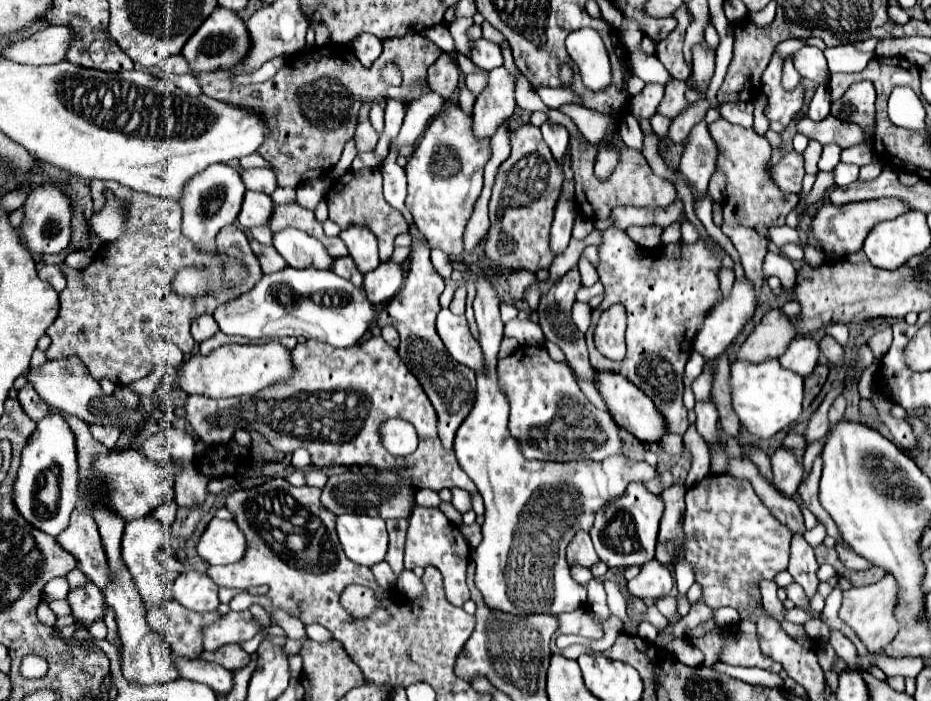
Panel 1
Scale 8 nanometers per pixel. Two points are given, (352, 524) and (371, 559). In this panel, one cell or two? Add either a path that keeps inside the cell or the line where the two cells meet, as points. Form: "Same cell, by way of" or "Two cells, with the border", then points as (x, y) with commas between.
Same cell, by way of (365, 542)

